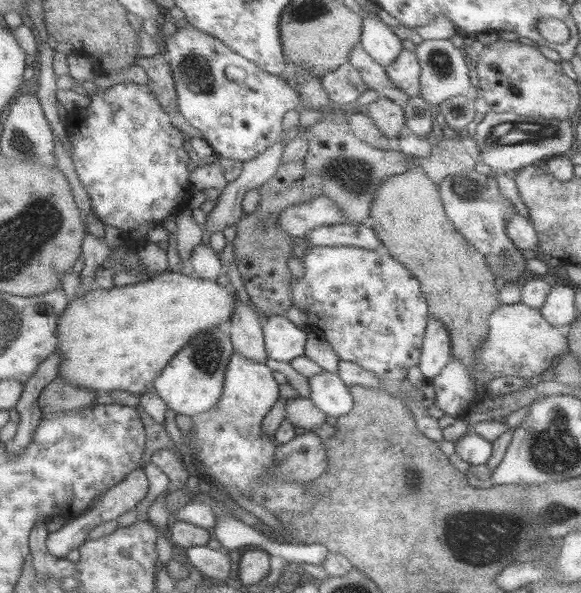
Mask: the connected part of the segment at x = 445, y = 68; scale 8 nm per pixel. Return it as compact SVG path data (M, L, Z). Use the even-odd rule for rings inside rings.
M429 39L417 45L417 50L422 73L422 96L434 106L441 106L448 99L455 96L465 96L475 101L480 95L477 87L473 86L469 78L469 70L472 68L464 48L455 47L455 43L449 39Z

